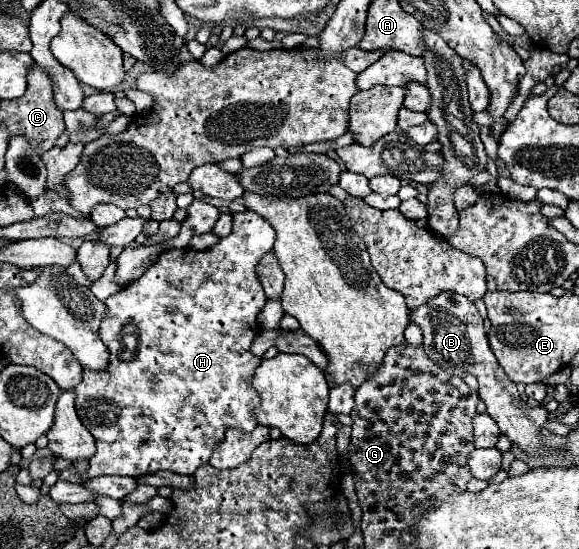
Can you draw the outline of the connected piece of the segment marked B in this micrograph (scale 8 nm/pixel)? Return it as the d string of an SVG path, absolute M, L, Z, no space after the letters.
M441 291L441 295L435 295L429 299L423 307L417 307L417 311L411 311L411 321L421 327L423 331L423 347L425 353L445 371L455 373L463 377L467 371L473 373L479 381L479 397L487 405L487 413L495 419L501 433L511 439L511 443L519 445L529 455L541 455L551 457L553 451L545 449L541 439L541 427L547 421L547 409L545 407L529 407L521 401L517 393L517 385L505 375L501 365L497 363L487 333L483 329L483 319L475 307L473 301L465 299L463 295L457 295L453 291Z

